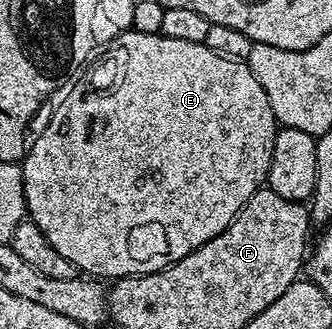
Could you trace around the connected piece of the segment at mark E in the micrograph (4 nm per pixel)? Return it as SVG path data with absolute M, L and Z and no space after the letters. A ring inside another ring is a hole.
M157 31L134 32L121 33L101 50L97 59L85 66L81 76L65 90L66 98L55 107L42 134L29 142L26 156L20 162L29 220L34 221L40 231L44 231L44 239L48 239L48 243L52 243L52 247L56 247L56 251L68 259L68 263L76 263L79 274L90 279L117 279L138 277L141 273L158 273L184 259L184 255L196 251L204 243L216 239L220 231L230 226L244 203L248 203L248 199L252 199L252 195L266 185L268 167L272 163L272 147L280 128L272 111L272 103L268 103L268 95L264 95L264 87L256 83L256 75L252 75L245 61L224 59L204 43L168 39Z

